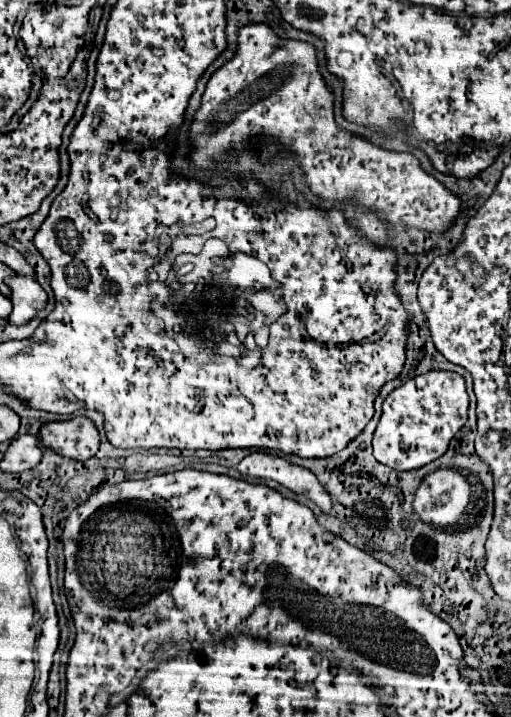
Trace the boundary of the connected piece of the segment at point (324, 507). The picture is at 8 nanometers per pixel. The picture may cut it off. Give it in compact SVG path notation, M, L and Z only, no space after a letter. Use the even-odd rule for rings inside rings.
M251 453L237 465L241 475L255 479L273 479L287 487L293 493L301 493L311 499L323 513L331 511L331 497L321 487L317 477L299 465L289 463L287 459L273 453Z

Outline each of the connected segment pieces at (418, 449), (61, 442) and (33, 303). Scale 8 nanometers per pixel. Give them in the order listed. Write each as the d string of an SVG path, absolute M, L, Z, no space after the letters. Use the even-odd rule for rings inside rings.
M427 371L393 389L383 401L383 415L373 435L373 455L395 471L419 469L439 459L453 435L467 421L469 395L461 375L451 371Z
M85 417L49 423L39 431L39 447L73 461L87 461L99 451L99 433Z
M15 275L5 279L7 287L11 289L11 303L13 311L9 315L9 323L13 325L25 325L37 311L41 311L47 303L47 293L33 277Z

